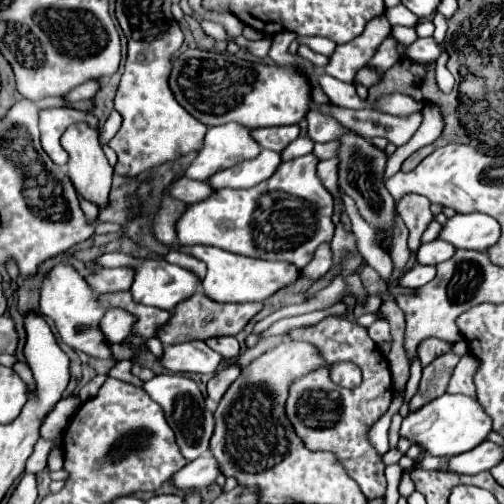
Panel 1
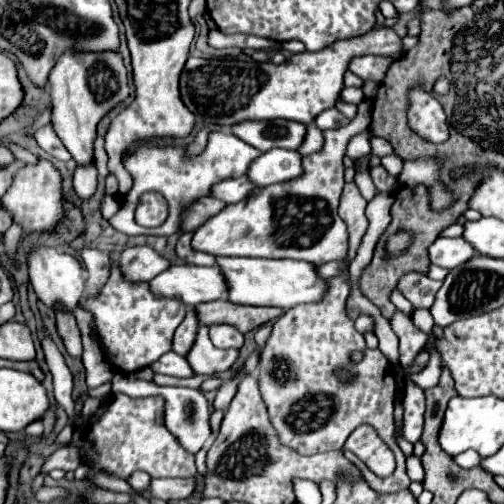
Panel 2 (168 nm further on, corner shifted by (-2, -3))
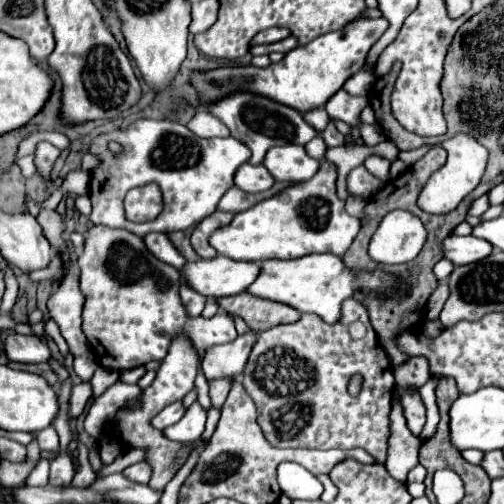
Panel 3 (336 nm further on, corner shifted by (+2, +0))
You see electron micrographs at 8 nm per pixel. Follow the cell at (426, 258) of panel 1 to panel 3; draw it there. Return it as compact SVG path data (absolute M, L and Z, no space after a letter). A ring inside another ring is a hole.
M448 235L448 239L444 239L442 243L442 255L444 259L448 257L448 261L452 261L454 265L468 265L468 263L476 263L478 259L484 259L492 253L492 245L486 243L484 239L478 237L456 237L456 235Z

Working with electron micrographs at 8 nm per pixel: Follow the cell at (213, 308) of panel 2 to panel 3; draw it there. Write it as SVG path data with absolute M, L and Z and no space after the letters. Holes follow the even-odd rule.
M248 293L218 299L218 305L228 315L242 317L246 321L246 325L256 333L270 329L274 325L280 325L280 323L294 323L300 317L300 313L296 309L292 309L290 305L260 299L260 297L254 297Z

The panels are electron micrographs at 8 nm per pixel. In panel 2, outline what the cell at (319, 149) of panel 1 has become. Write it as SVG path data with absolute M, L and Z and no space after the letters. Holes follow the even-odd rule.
M370 128L362 130L360 134L356 134L356 136L350 140L350 144L348 144L348 148L346 148L346 154L348 154L352 160L370 154L370 152L372 152L372 150L370 150L370 138L372 138Z

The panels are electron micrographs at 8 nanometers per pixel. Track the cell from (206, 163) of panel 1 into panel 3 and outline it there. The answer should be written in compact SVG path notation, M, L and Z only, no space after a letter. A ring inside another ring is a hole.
M138 119L124 131L112 131L92 141L90 153L102 157L102 165L92 171L90 181L90 219L96 225L122 227L140 237L146 233L170 233L198 225L204 217L216 211L222 195L234 185L234 173L240 165L248 163L250 151L234 137L200 139L186 125L178 121ZM108 141L122 145L120 155L108 151ZM146 183L158 183L164 195L164 211L154 221L130 223L124 215L124 195Z

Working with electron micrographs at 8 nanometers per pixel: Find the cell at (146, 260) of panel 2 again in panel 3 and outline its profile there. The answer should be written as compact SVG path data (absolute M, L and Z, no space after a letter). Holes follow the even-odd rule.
M164 233L144 235L144 245L148 245L148 251L152 251L152 255L156 255L156 259L160 259L162 263L168 263L176 269L182 269L182 265L186 263L186 259L180 257L180 253L174 249Z

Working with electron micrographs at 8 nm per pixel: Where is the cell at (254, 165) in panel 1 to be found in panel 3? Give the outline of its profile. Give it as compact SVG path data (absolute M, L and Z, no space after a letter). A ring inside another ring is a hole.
M284 145L284 147L272 147L268 151L268 155L264 157L264 163L262 163L270 175L276 179L276 181L308 181L316 171L318 171L318 161L308 157L304 147L302 145Z

